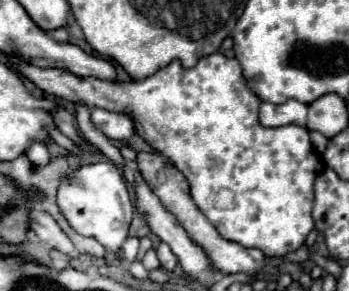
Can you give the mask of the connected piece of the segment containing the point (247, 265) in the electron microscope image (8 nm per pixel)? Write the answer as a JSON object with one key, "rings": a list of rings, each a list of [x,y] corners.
{"rings":[[[138,153],[136,155],[136,165],[138,165],[140,175],[148,183],[148,187],[152,187],[154,195],[164,205],[164,209],[170,211],[178,219],[178,223],[188,231],[188,235],[190,235],[190,239],[194,243],[202,245],[202,249],[206,251],[206,255],[212,259],[214,269],[218,269],[222,273],[238,273],[238,271],[252,273],[252,271],[258,271],[260,267],[264,267],[264,259],[266,257],[258,249],[246,249],[246,247],[242,247],[238,243],[232,243],[232,241],[226,241],[226,239],[220,237],[220,233],[216,231],[216,227],[204,217],[204,213],[194,205],[190,193],[186,191],[188,189],[186,177],[172,163],[164,161],[162,155],[158,155],[158,153]]]}

